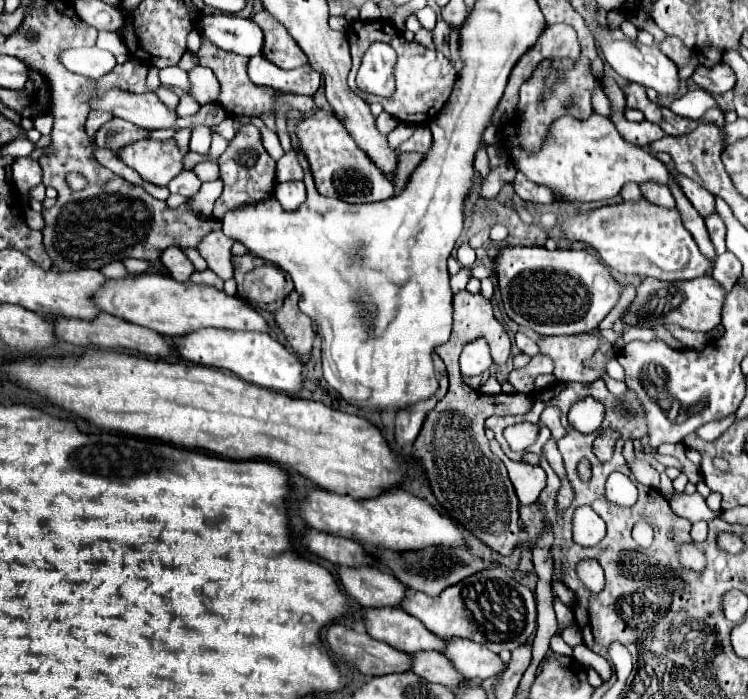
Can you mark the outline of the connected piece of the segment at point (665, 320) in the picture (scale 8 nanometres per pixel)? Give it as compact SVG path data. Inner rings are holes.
M699 276L695 280L685 282L661 282L655 278L645 278L637 286L637 296L631 302L629 310L623 314L621 322L625 326L679 326L691 332L711 332L721 322L721 306L725 298L725 290L711 278Z

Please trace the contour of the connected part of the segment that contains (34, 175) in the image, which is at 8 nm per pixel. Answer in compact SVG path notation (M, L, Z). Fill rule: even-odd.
M15 158L13 162L13 182L19 192L27 196L27 190L37 186L43 178L43 170L33 158Z

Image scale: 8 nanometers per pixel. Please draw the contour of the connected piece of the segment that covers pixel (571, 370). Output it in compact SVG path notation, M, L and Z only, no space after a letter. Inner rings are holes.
M593 332L575 336L553 336L539 340L541 352L555 362L555 378L563 382L597 380L597 370L587 368L583 360L589 360L599 346Z

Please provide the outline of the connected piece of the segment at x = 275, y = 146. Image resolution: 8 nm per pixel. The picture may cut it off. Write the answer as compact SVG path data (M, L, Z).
M263 128L263 130L261 130L261 136L263 136L263 146L265 146L265 150L271 154L273 160L279 160L279 158L283 156L283 148L281 148L281 144L279 144L277 134L275 134L273 130L269 130L269 128Z

